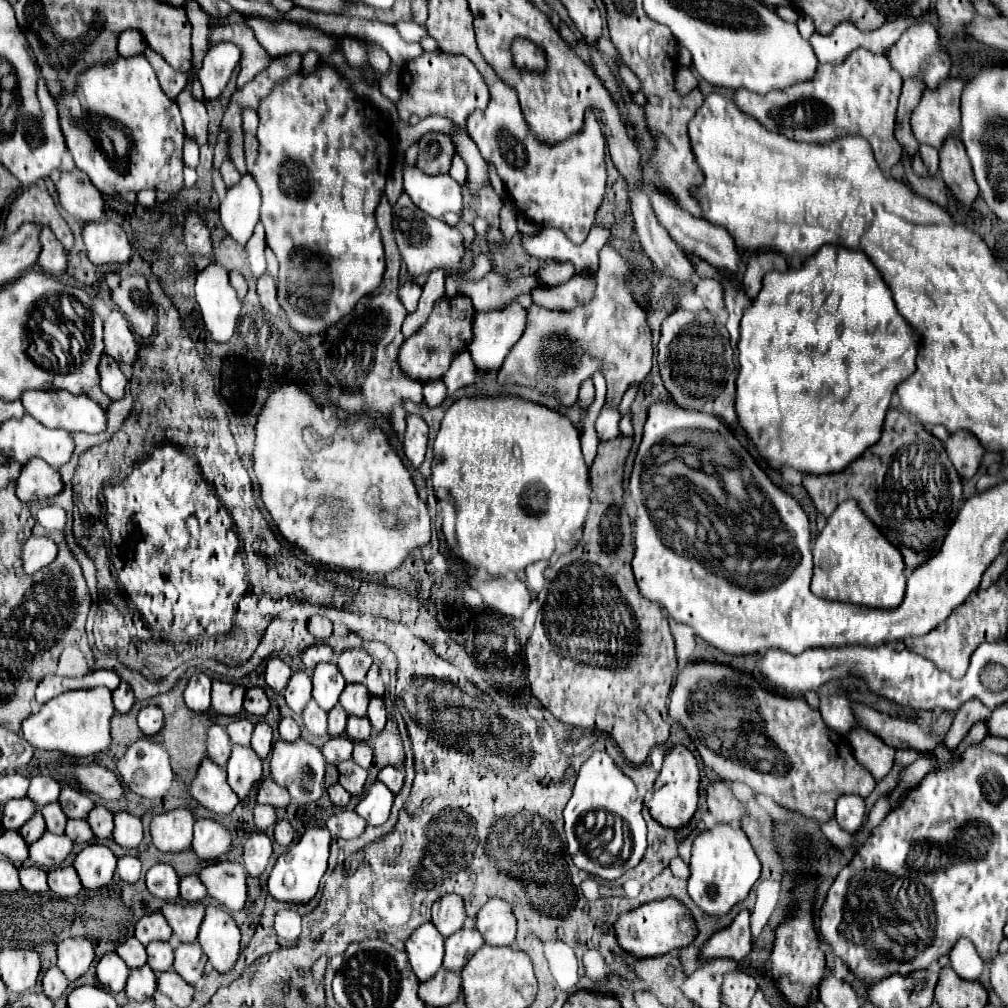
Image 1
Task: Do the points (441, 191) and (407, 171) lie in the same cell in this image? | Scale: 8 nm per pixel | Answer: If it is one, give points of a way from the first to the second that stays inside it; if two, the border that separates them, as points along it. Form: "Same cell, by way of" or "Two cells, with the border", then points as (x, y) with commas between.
Same cell, by way of (422, 189)

